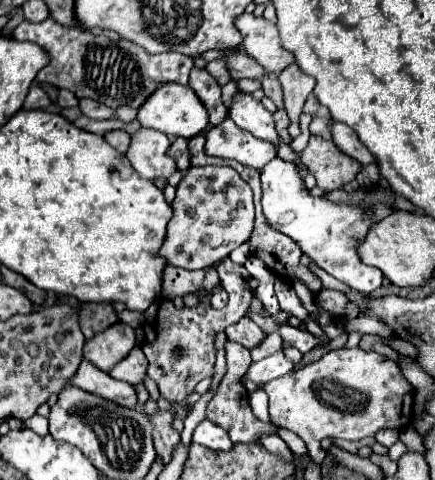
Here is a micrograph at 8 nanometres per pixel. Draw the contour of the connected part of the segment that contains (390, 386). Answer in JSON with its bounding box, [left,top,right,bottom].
[263,349,414,463]

